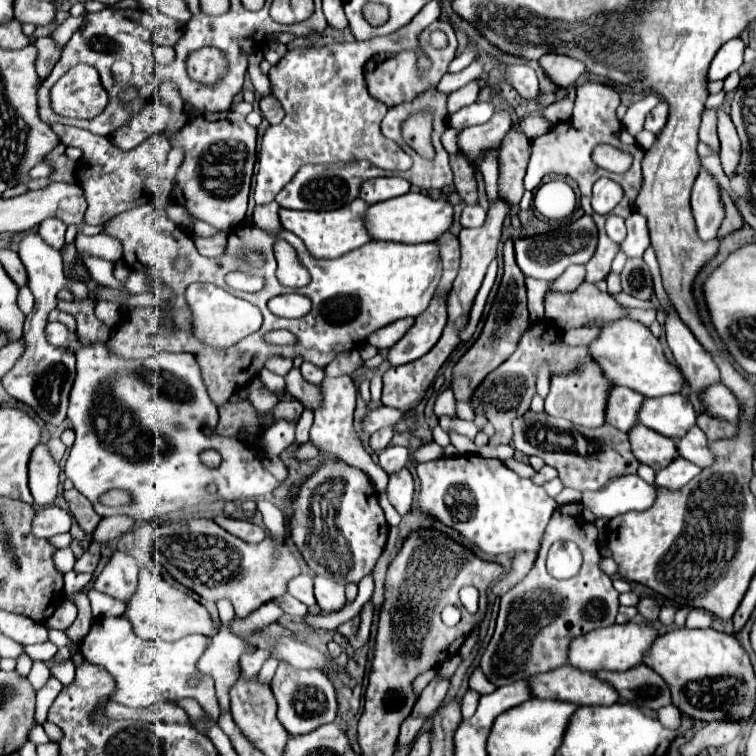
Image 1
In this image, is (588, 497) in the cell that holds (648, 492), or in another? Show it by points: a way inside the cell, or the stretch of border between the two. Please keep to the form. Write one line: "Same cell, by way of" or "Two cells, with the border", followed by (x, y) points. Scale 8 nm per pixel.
Same cell, by way of (618, 500)

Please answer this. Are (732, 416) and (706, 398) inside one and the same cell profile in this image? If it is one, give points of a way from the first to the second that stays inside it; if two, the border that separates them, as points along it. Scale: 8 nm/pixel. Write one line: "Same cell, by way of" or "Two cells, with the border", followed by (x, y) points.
Same cell, by way of (719, 408)

